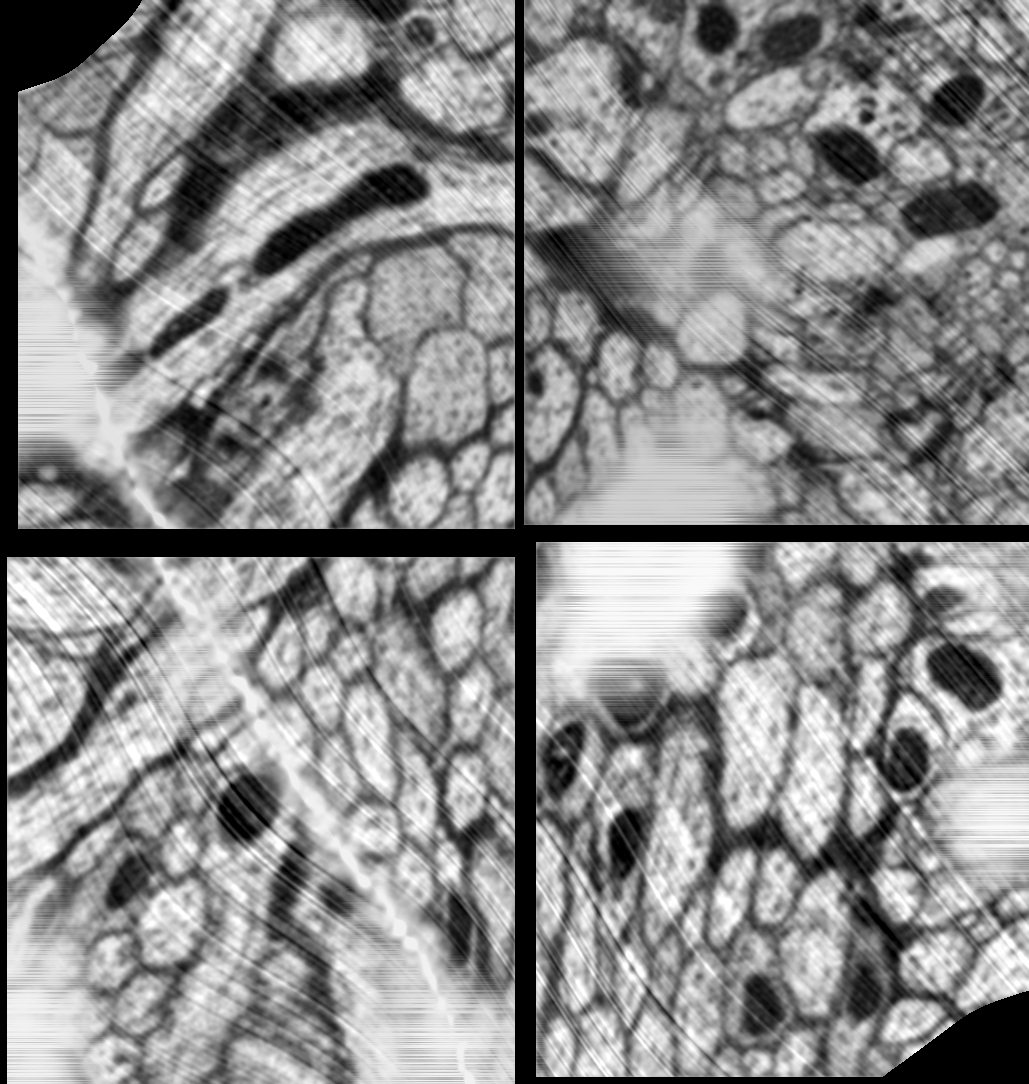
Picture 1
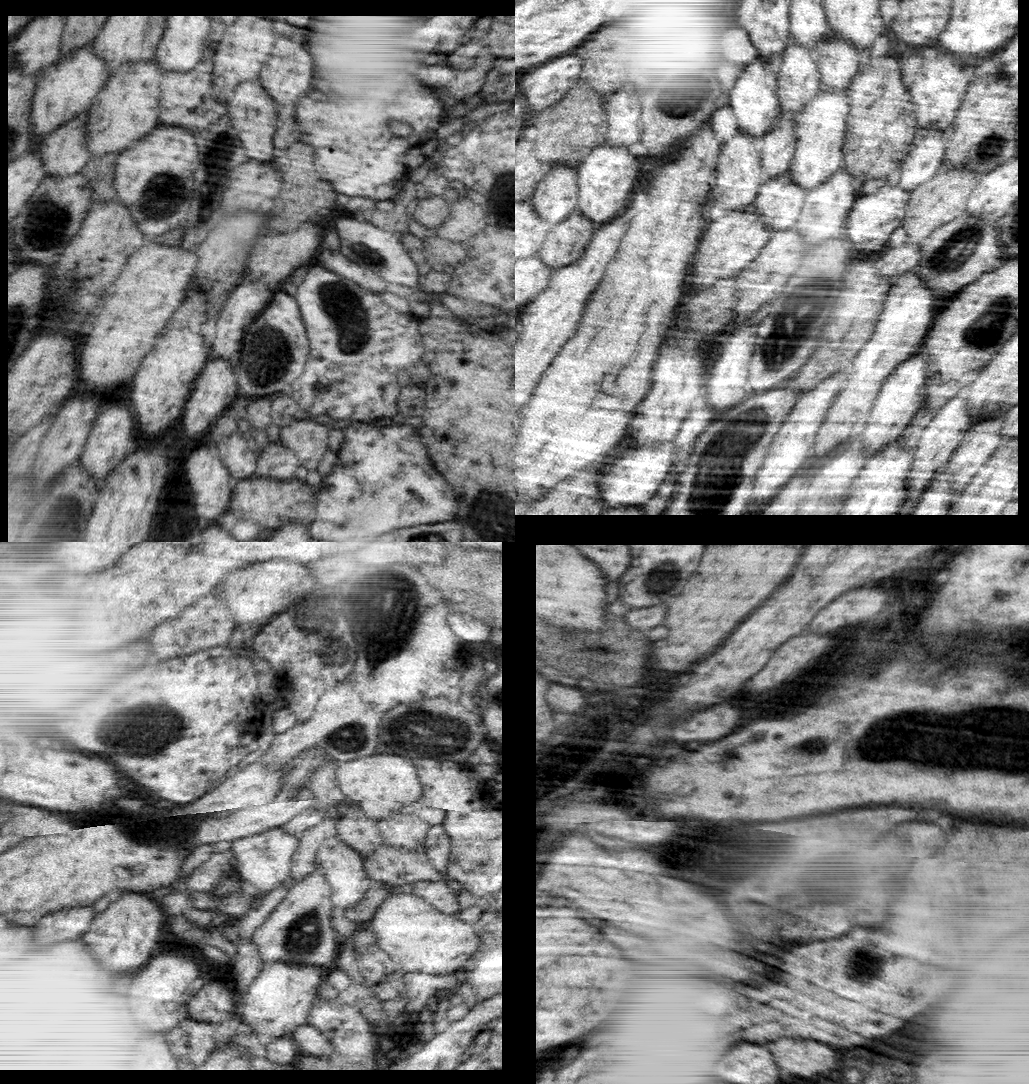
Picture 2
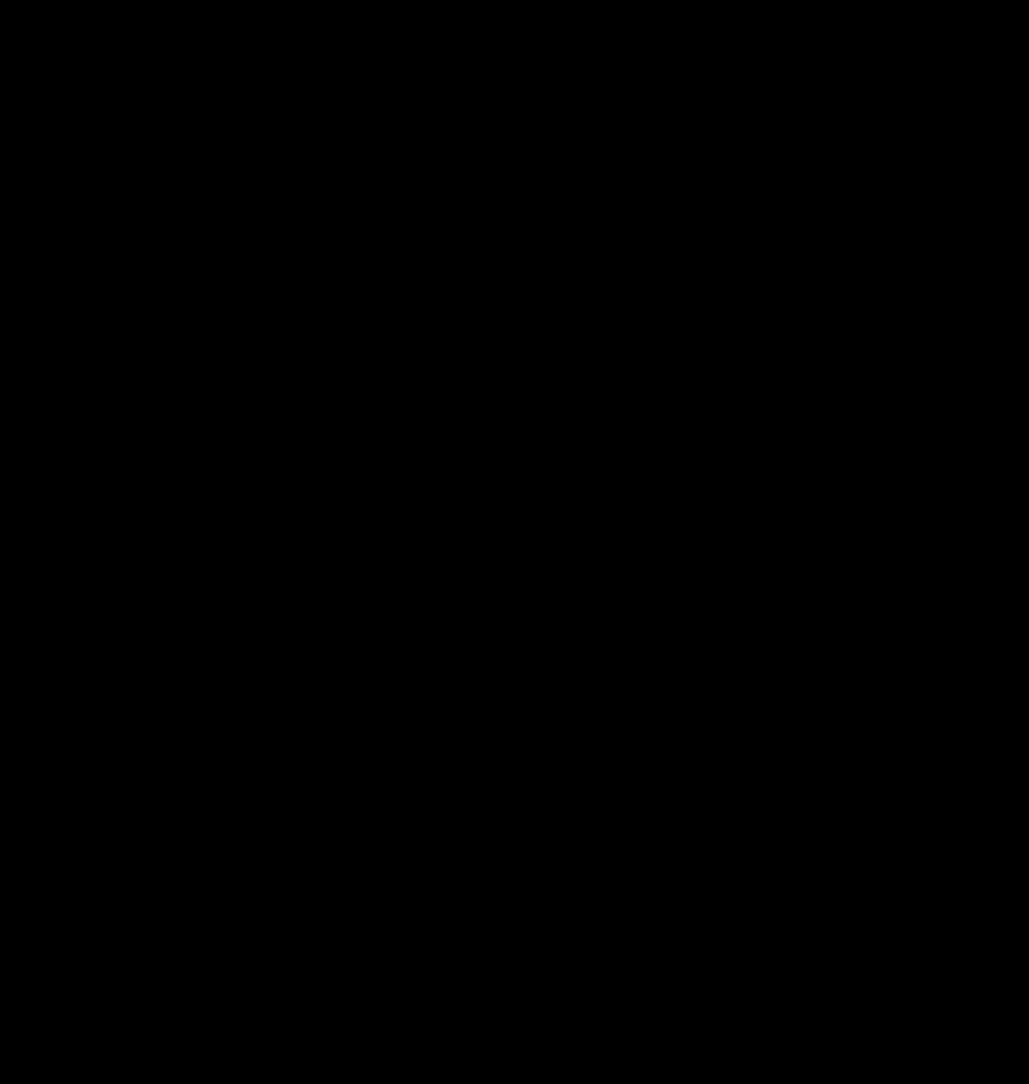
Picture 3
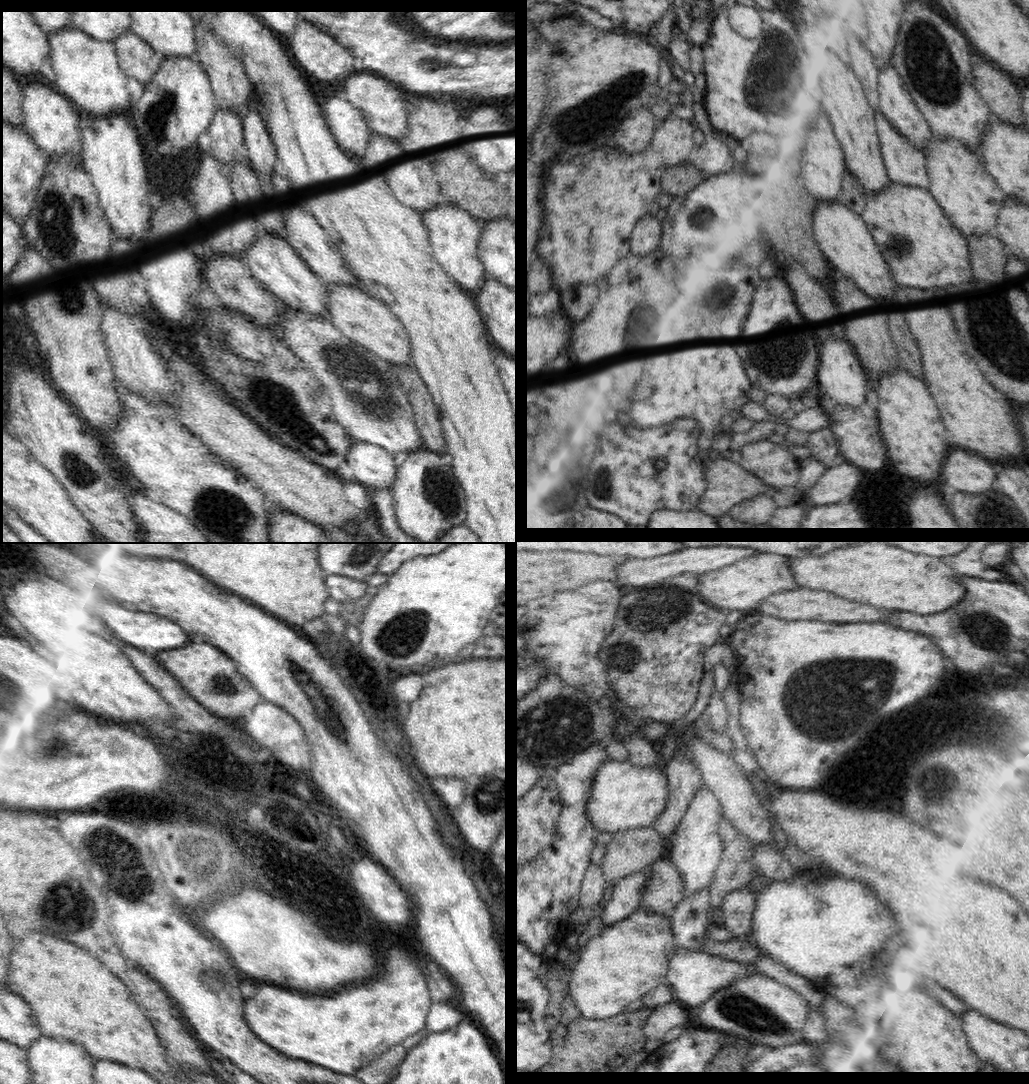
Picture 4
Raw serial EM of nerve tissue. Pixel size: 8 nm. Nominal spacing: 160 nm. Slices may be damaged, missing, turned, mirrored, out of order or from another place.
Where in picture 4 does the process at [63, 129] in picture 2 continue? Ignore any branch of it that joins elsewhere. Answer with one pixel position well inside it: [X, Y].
[1020, 230]

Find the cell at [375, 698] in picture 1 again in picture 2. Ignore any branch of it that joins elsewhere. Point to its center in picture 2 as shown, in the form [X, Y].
[821, 128]

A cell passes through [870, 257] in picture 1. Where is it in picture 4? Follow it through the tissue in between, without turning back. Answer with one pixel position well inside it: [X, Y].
[622, 963]

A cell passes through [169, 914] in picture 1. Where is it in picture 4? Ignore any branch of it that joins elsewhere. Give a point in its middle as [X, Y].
[453, 235]

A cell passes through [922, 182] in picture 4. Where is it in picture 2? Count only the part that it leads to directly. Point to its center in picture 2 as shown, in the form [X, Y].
[191, 102]

